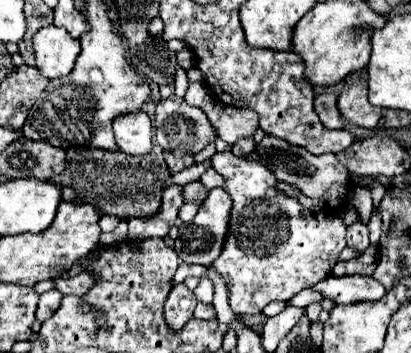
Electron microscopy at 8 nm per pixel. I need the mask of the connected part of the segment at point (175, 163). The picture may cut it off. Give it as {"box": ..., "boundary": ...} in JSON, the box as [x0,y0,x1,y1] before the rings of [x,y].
{"box":[165,152,193,174],"boundary":[[[165,152],[165,162],[167,162],[167,166],[169,166],[169,172],[171,172],[171,174],[177,174],[179,170],[183,170],[183,168],[187,168],[187,166],[191,166],[191,164],[193,164],[193,156],[175,158],[173,154]]]}

